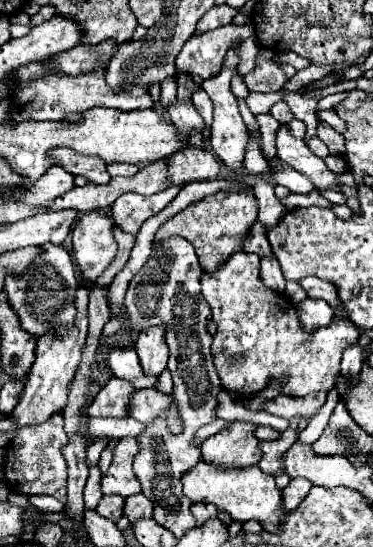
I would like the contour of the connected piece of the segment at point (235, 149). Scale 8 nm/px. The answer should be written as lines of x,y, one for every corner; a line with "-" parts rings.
234,44
234,48
230,48
230,52
226,52
226,64
222,64
222,72
216,78
202,82
202,88
208,92
210,100
214,102
214,124
212,124
212,130
210,130
210,144
212,144
216,158
232,172
236,172
244,166
244,154
246,154
246,148
248,148
248,142
250,142
250,134
248,134
248,130
242,122
240,112
236,110
236,96
230,92
230,80
236,72
238,62
240,62
238,44

